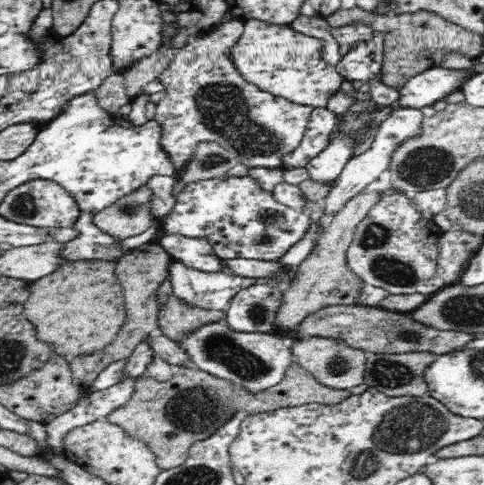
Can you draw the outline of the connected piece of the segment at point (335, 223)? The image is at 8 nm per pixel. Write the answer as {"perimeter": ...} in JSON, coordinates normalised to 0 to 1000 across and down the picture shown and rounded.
{"perimeter":[[[779,392],[744,396],[682,449],[671,474],[659,485],[651,511],[612,555],[603,584],[587,588],[583,596],[560,586],[529,584],[486,604],[465,641],[463,660],[471,674],[496,687],[568,689],[572,682],[601,680],[634,649],[661,635],[692,629],[733,631],[750,579],[719,553],[715,518],[727,501],[736,466],[760,443],[773,421],[781,419],[785,398]]]}

